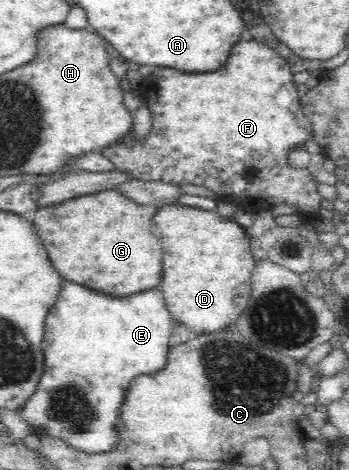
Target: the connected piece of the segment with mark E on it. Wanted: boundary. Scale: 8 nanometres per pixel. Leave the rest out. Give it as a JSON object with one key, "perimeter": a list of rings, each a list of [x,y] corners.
{"perimeter":[[[64,281],[58,300],[48,313],[41,346],[45,356],[44,372],[40,376],[36,392],[19,410],[20,418],[28,426],[32,436],[50,436],[64,440],[66,446],[83,454],[112,452],[122,440],[116,424],[120,422],[120,412],[126,398],[124,386],[128,392],[136,376],[152,376],[160,372],[168,362],[171,347],[168,338],[174,330],[174,322],[166,308],[163,293],[155,287],[128,298],[113,298]]]}

